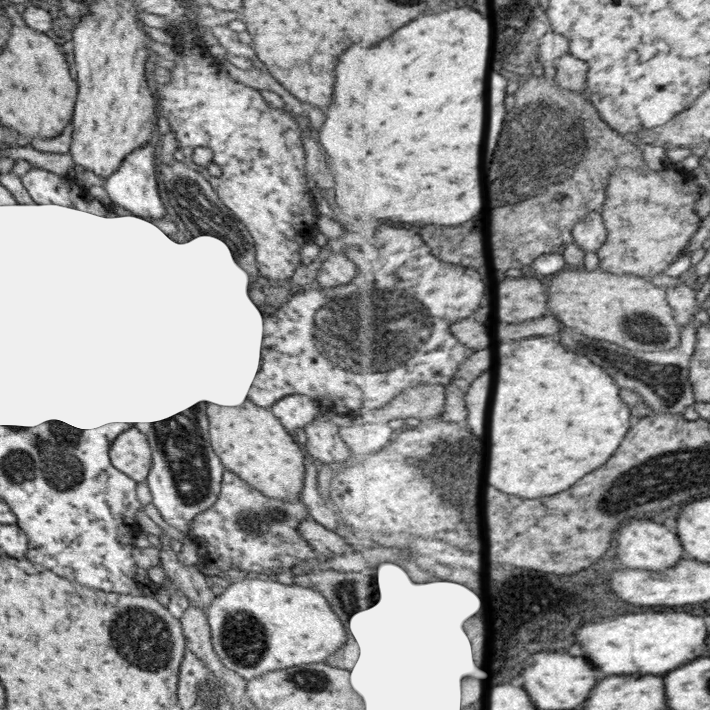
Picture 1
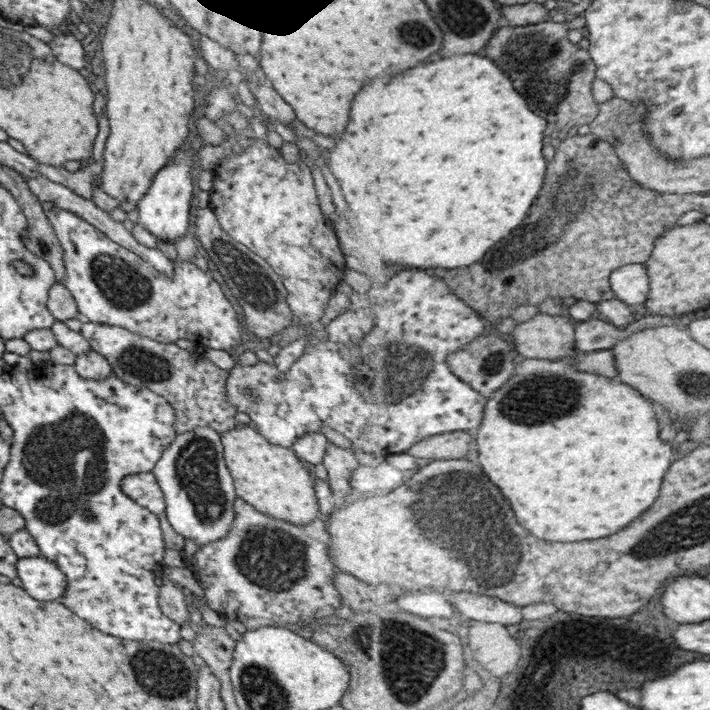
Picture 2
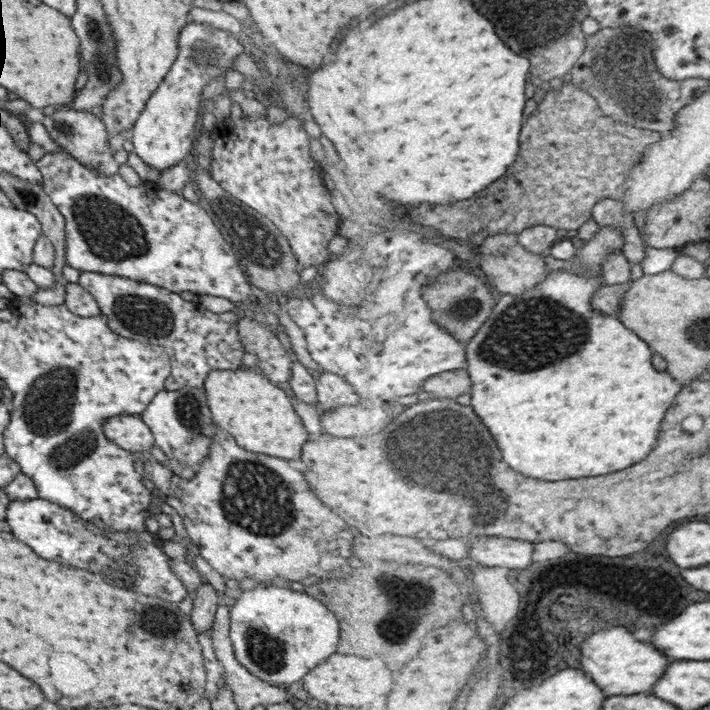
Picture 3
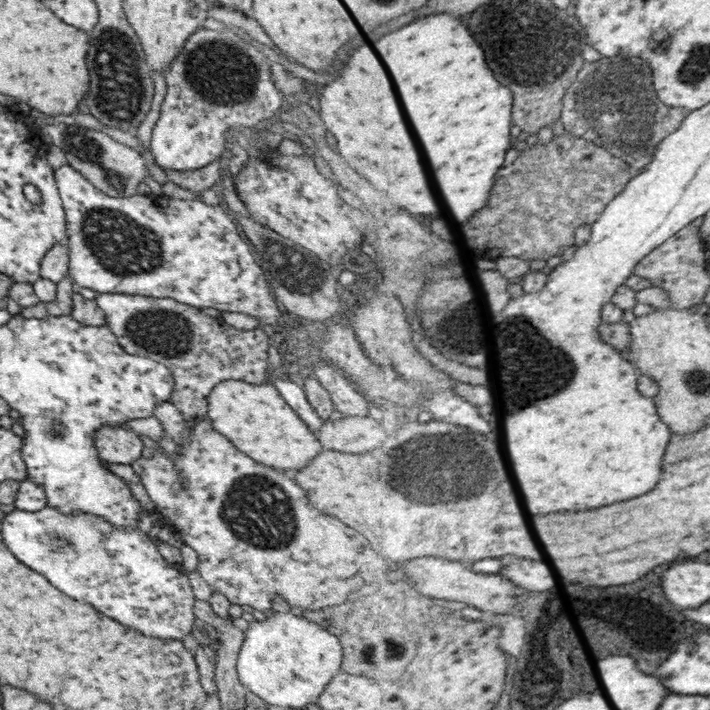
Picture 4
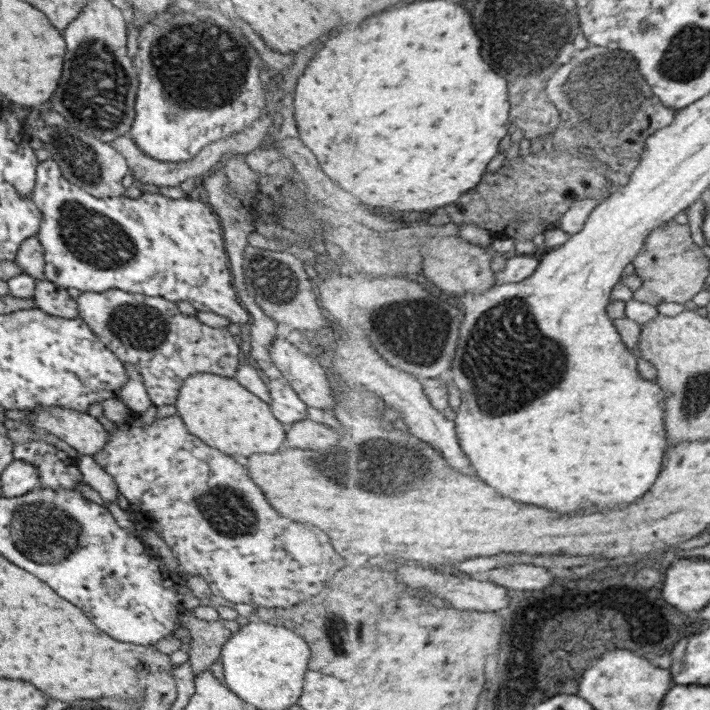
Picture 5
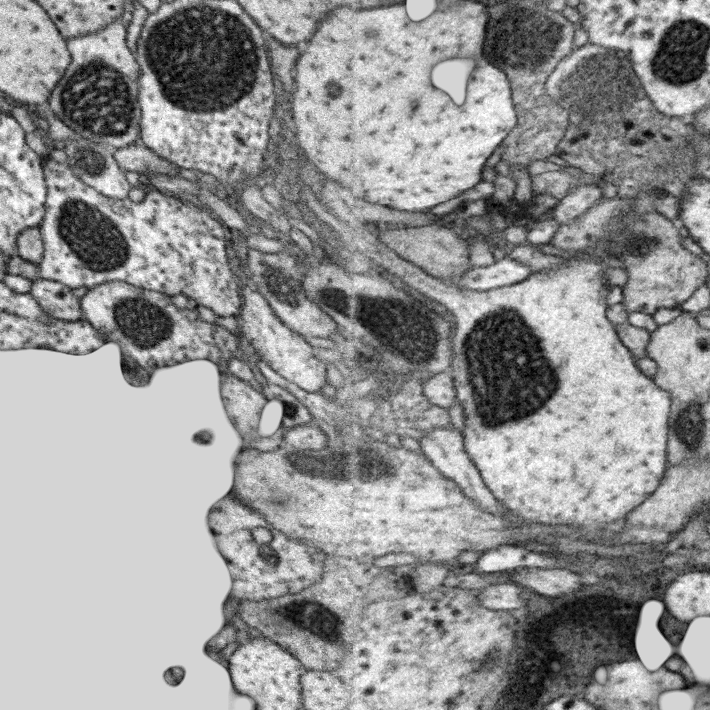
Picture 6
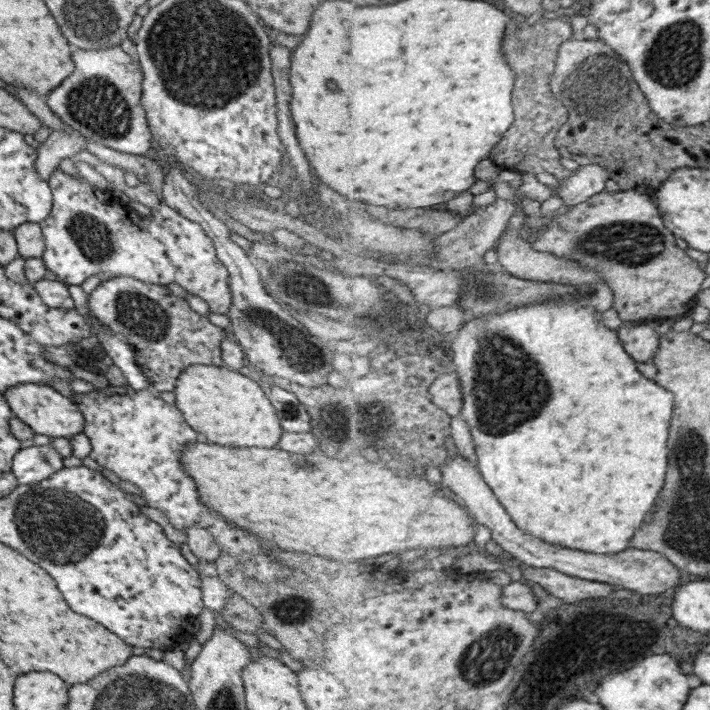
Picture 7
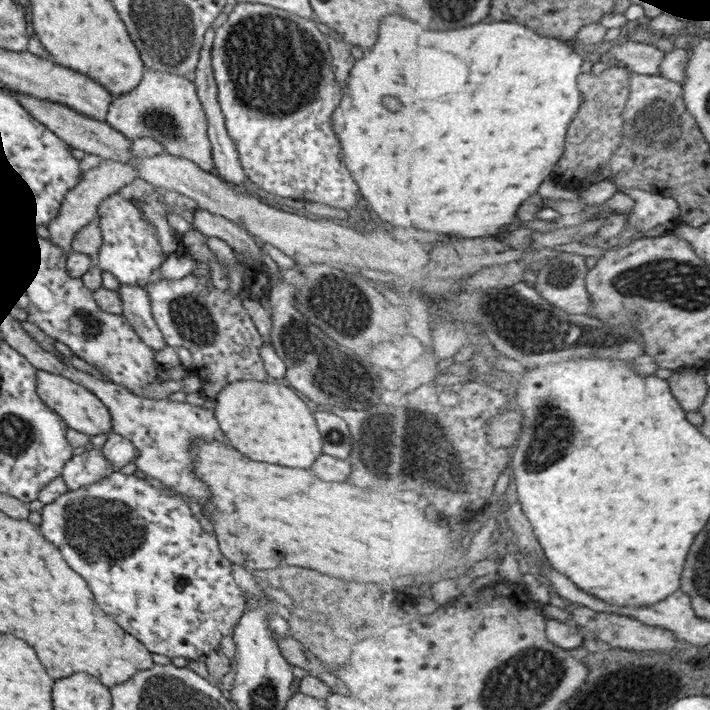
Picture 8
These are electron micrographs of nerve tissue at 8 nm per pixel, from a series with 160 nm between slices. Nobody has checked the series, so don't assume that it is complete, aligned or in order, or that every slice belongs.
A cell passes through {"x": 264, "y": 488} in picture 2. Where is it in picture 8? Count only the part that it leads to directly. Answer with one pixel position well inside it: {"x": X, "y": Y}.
{"x": 264, "y": 421}

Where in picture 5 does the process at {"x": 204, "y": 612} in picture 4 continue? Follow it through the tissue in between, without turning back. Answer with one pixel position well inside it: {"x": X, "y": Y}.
{"x": 206, "y": 638}

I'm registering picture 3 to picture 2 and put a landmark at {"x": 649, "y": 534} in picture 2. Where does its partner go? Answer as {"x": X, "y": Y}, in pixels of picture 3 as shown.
{"x": 642, "y": 471}

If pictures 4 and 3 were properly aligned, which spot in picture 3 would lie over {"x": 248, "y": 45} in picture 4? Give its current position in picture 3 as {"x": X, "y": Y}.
{"x": 237, "y": 26}

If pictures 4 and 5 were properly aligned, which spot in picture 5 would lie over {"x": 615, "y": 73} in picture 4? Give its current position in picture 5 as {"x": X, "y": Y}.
{"x": 607, "y": 64}

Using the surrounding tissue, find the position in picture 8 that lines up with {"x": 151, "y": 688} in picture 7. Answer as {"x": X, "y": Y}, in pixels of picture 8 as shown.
{"x": 180, "y": 702}

